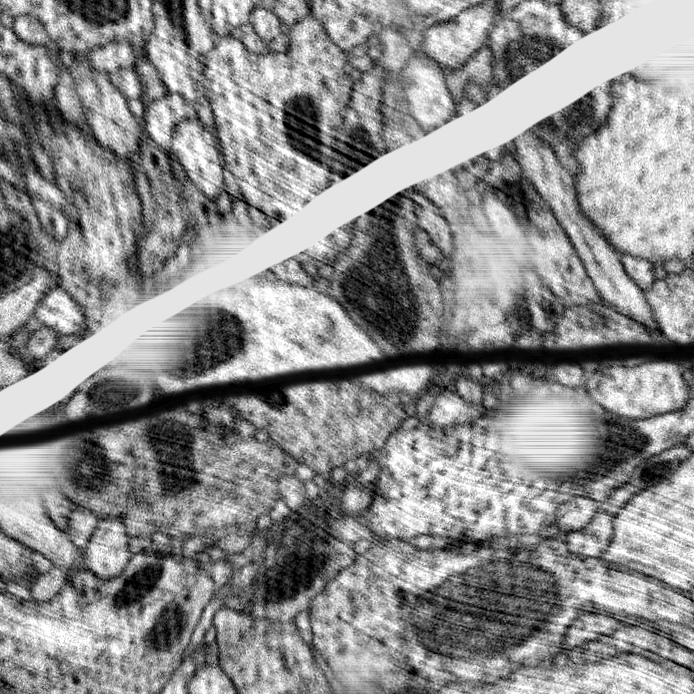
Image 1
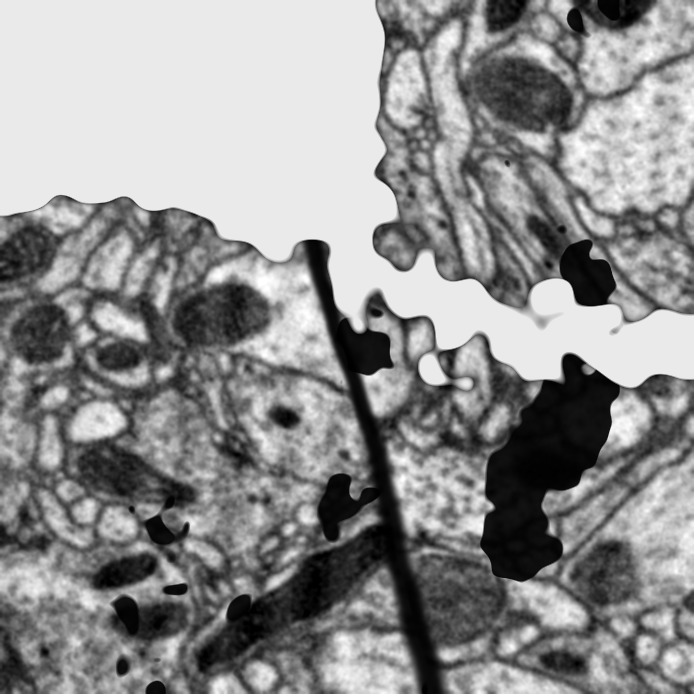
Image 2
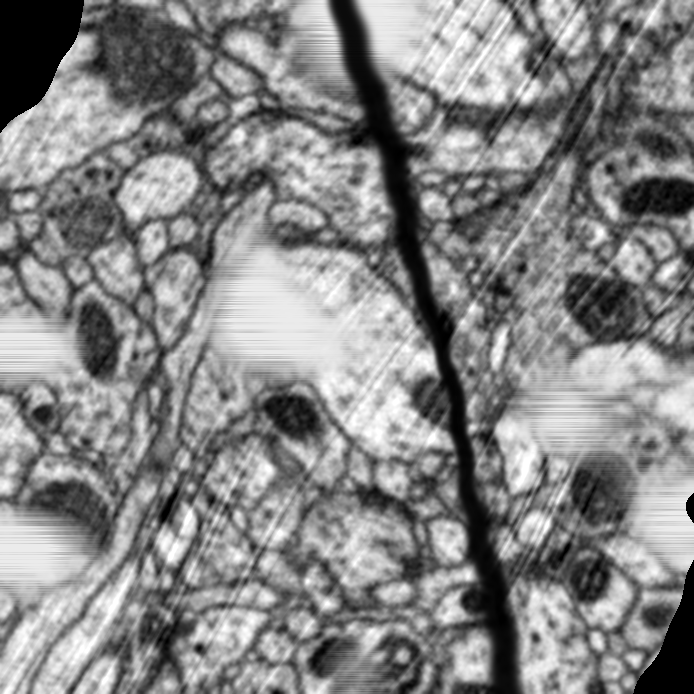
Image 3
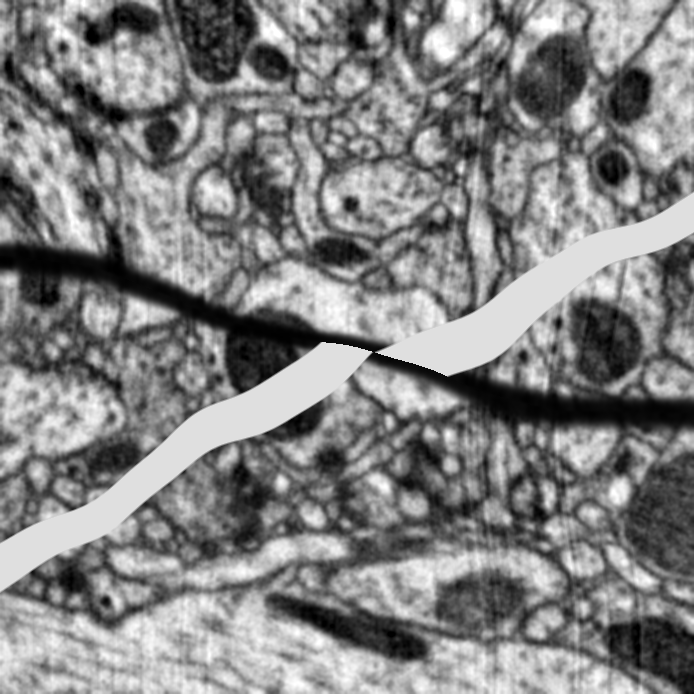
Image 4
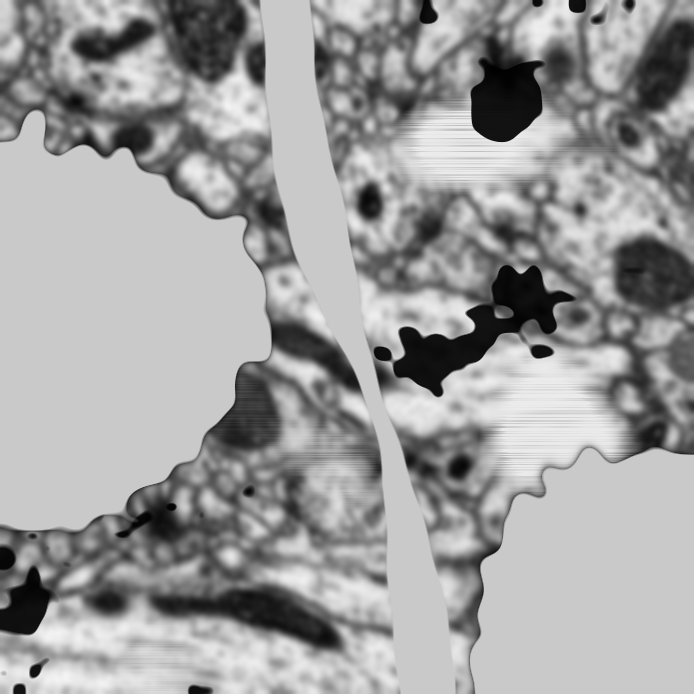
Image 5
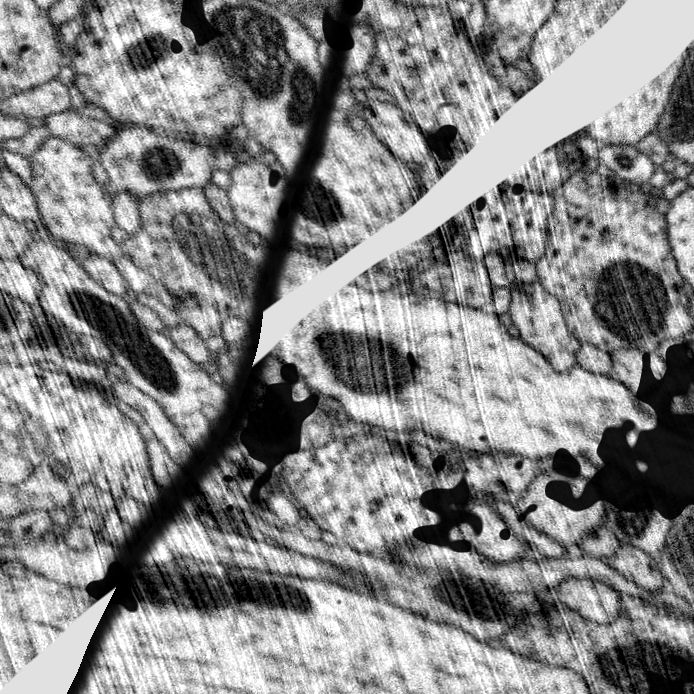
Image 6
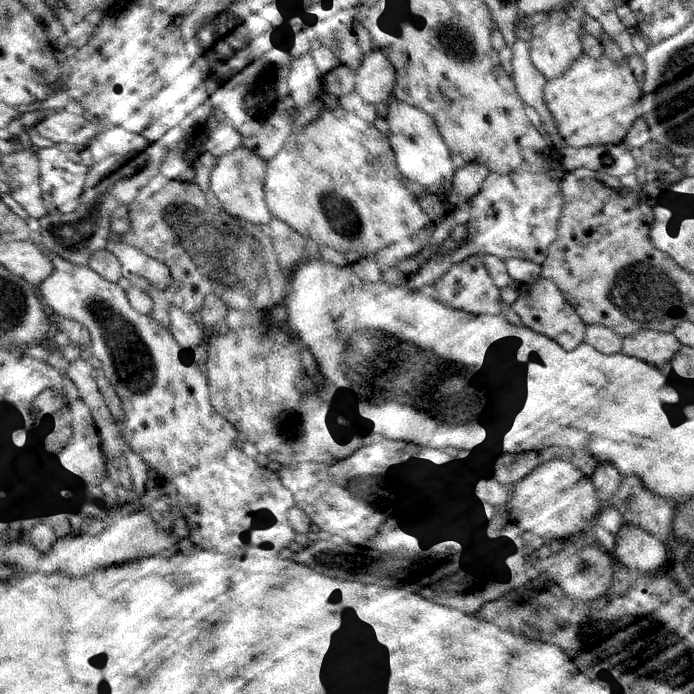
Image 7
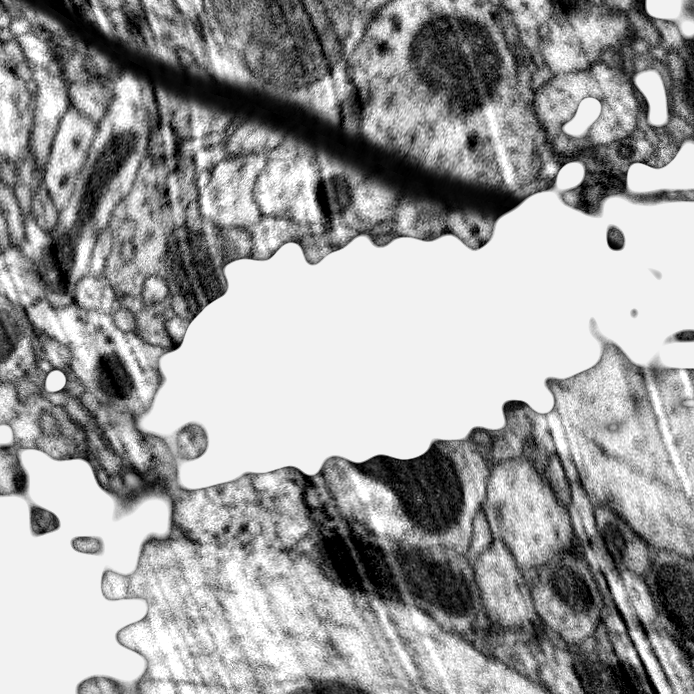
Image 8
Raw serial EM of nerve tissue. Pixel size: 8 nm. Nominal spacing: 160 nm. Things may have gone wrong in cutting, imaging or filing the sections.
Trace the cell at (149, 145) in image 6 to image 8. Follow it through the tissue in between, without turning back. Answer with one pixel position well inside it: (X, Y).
(62, 259)

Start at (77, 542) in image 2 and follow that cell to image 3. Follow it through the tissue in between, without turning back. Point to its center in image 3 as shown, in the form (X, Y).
(658, 239)

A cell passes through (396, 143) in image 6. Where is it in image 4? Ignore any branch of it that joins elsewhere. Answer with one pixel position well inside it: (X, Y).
(430, 146)

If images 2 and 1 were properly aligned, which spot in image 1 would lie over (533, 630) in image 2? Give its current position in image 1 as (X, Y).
(592, 614)

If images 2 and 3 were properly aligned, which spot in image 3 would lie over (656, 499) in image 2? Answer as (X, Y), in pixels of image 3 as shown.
(112, 118)

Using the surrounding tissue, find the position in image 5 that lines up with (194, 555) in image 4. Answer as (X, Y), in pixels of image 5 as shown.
(163, 569)

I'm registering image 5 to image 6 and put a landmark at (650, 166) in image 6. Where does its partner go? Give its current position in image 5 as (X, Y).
(646, 130)

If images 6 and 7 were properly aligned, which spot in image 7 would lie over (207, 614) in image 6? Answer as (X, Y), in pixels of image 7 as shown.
(200, 605)

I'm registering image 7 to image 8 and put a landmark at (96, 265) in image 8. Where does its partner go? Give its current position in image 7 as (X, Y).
(111, 247)

